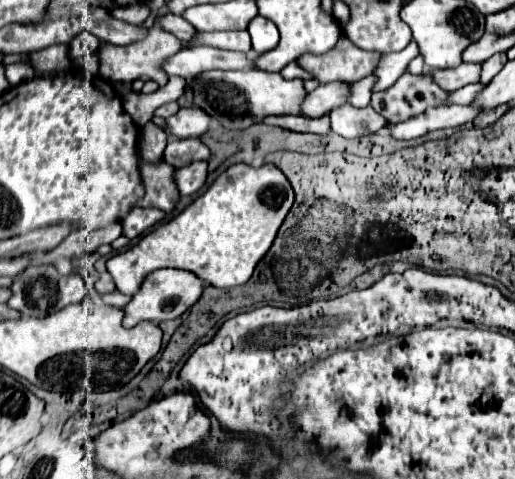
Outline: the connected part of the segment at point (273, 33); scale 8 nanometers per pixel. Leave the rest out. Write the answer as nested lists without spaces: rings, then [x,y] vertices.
[[[256,16],[250,24],[248,24],[248,32],[252,38],[252,50],[256,54],[264,54],[268,50],[272,50],[278,44],[278,28],[274,22]]]

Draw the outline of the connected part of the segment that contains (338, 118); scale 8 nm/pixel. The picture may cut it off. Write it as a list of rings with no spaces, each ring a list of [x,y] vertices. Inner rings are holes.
[[[350,104],[332,110],[330,122],[332,122],[332,132],[342,138],[368,136],[386,126],[386,120],[380,114],[376,114],[370,106],[352,108]]]

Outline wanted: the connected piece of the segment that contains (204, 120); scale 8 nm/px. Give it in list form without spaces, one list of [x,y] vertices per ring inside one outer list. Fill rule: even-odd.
[[[180,108],[178,114],[166,120],[164,130],[170,138],[178,138],[178,140],[200,138],[208,130],[210,120],[212,118],[204,114],[200,108]]]

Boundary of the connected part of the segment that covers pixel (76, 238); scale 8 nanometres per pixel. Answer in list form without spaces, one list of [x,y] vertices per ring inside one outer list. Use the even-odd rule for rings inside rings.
[[[120,222],[110,224],[106,228],[98,230],[86,230],[80,228],[74,234],[70,234],[56,250],[54,256],[68,256],[68,258],[80,258],[82,254],[94,252],[100,244],[112,244],[116,238],[122,236],[122,226]]]

